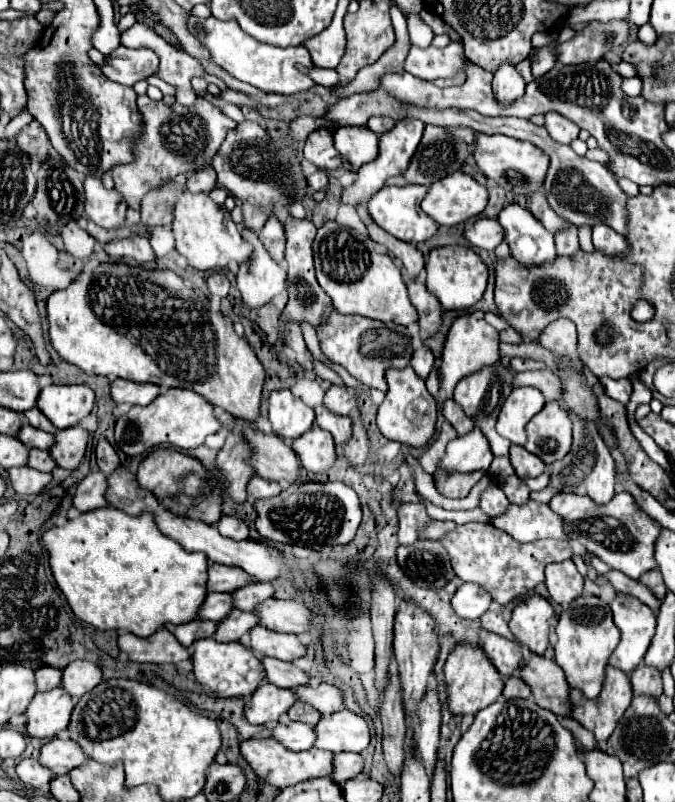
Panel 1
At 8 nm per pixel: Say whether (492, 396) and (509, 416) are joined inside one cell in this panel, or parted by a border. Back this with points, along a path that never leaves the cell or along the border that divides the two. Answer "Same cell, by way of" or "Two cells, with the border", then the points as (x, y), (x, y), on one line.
Two cells, with the border (512, 445), (510, 440), (503, 438), (497, 432), (496, 423), (502, 403), (505, 403), (514, 387)

